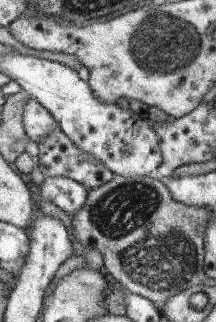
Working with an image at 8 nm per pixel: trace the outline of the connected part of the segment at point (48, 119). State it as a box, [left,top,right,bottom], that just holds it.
[23,96,59,144]

